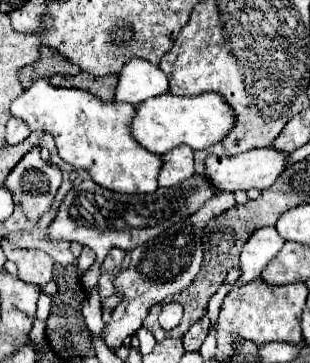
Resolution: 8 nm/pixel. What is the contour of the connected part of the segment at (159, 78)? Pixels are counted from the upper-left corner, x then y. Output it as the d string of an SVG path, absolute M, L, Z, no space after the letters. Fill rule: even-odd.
M134 58L118 74L116 100L130 102L136 106L138 102L160 96L166 90L168 90L166 74L158 66L142 58Z

